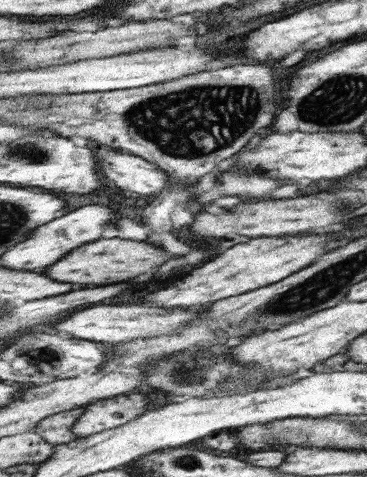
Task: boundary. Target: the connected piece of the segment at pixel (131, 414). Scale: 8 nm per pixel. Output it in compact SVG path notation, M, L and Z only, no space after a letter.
M121 395L93 402L87 406L87 411L77 419L74 433L79 438L93 436L107 429L114 429L135 420L149 412L149 397L147 395Z

